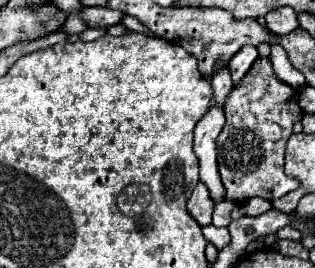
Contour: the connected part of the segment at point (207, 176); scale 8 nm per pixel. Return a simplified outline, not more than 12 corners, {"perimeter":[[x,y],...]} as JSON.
{"perimeter":[[210,100],[210,110],[194,128],[194,152],[200,180],[214,202],[224,200],[218,180],[216,138],[224,112]]}

